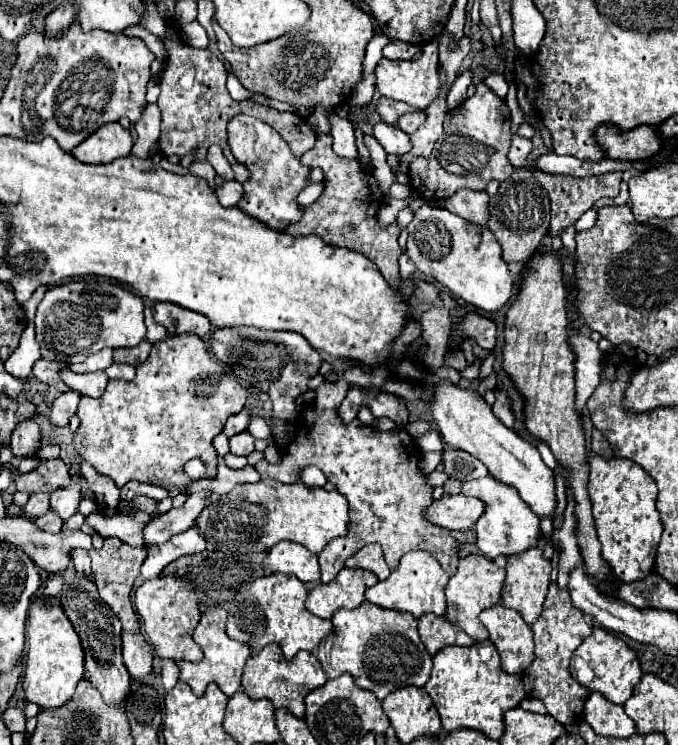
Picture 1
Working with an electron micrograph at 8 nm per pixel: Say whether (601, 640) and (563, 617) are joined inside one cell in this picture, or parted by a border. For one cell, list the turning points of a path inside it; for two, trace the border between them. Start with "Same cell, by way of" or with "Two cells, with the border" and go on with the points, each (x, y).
Two cells, with the border (591, 693), (587, 688), (578, 684), (576, 679), (570, 674), (569, 663), (572, 659), (572, 654), (578, 649), (578, 646), (592, 634), (594, 626)

